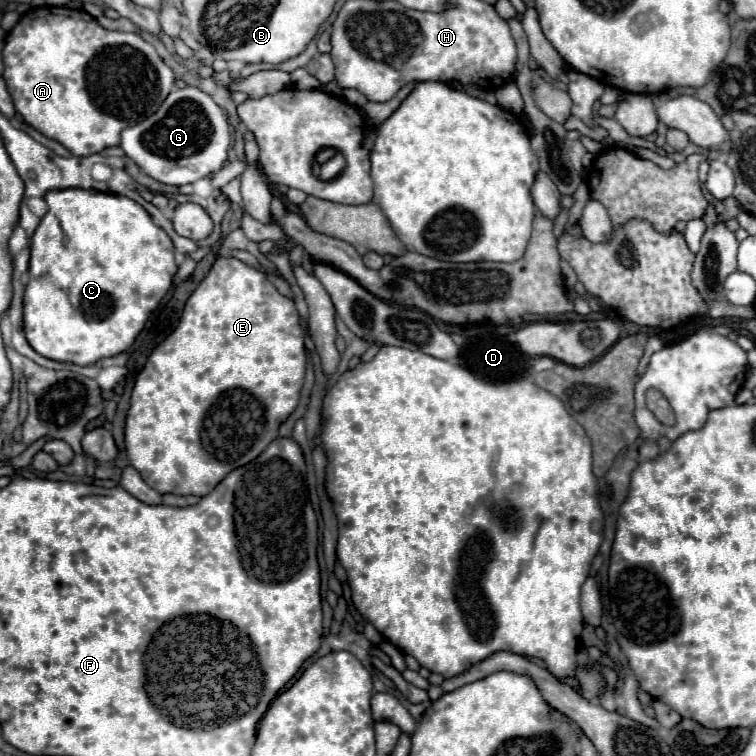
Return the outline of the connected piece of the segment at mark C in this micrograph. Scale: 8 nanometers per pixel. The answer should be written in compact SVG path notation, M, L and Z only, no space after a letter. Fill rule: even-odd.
M69 188L47 192L45 202L49 212L29 245L29 281L23 299L25 336L33 350L45 358L79 366L95 364L101 358L127 350L135 342L149 314L173 284L177 272L175 248L165 230L153 224L147 210L127 196Z

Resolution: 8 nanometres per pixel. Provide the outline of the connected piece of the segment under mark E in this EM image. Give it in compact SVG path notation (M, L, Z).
M219 256L215 264L211 266L207 278L199 284L199 288L189 296L181 322L175 328L175 332L159 344L153 354L149 356L145 368L139 372L135 380L135 388L131 394L131 408L127 412L125 420L125 452L131 462L141 474L141 478L159 494L193 494L193 496L205 496L209 490L213 490L231 470L245 466L247 462L255 460L269 444L277 438L277 430L281 422L287 420L287 416L297 408L299 402L299 390L303 386L305 378L305 344L303 344L303 330L299 324L299 314L295 310L295 302L291 298L281 296L275 286L255 268L243 264L237 258L223 258Z

